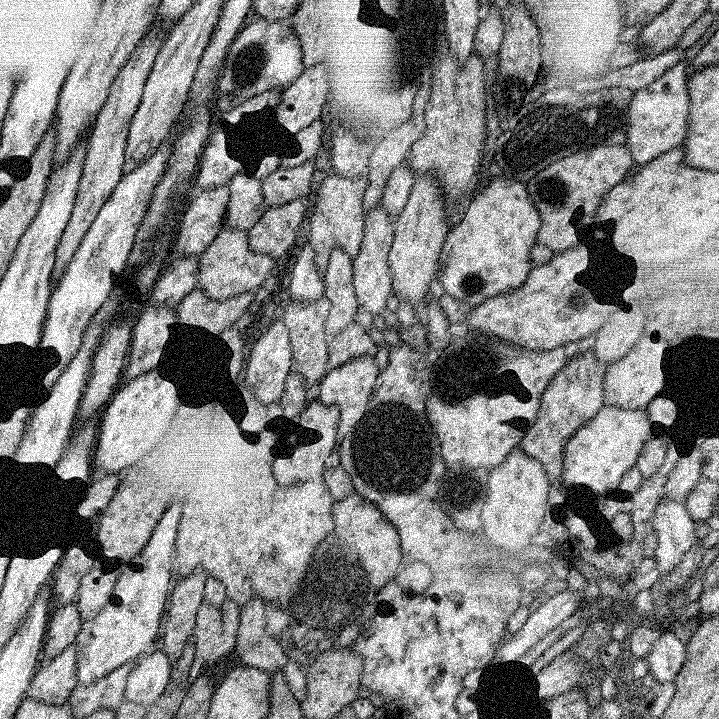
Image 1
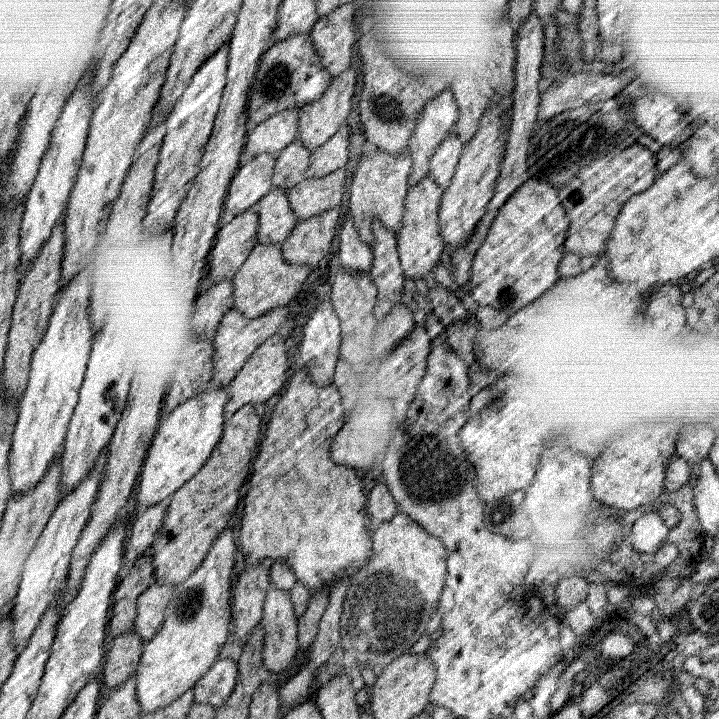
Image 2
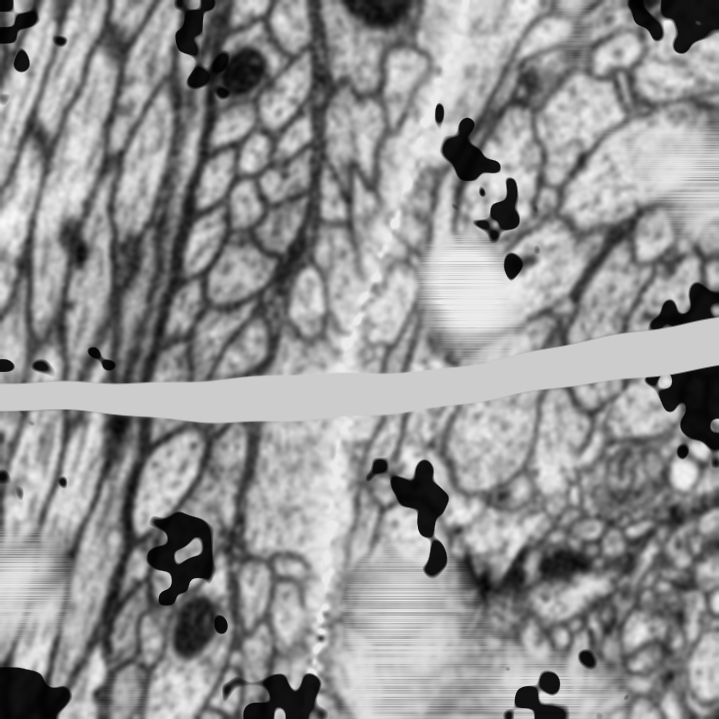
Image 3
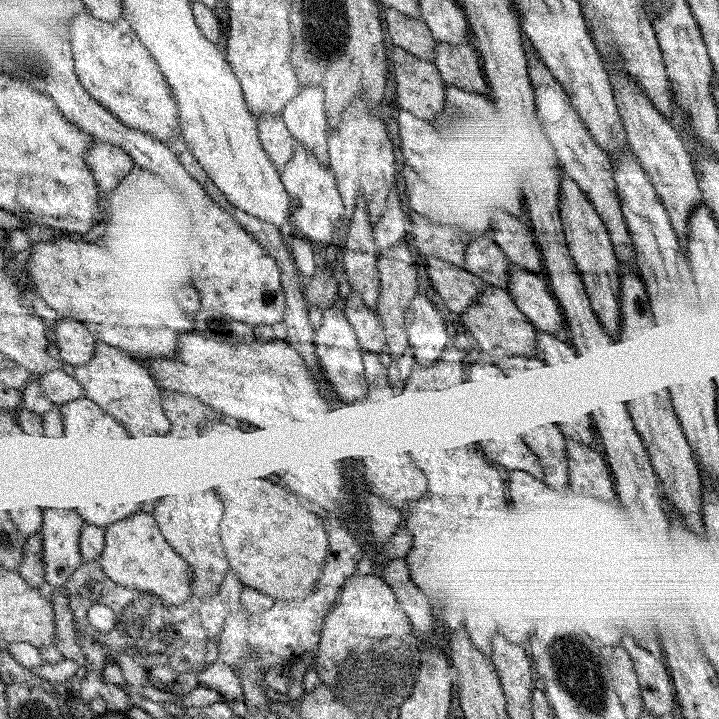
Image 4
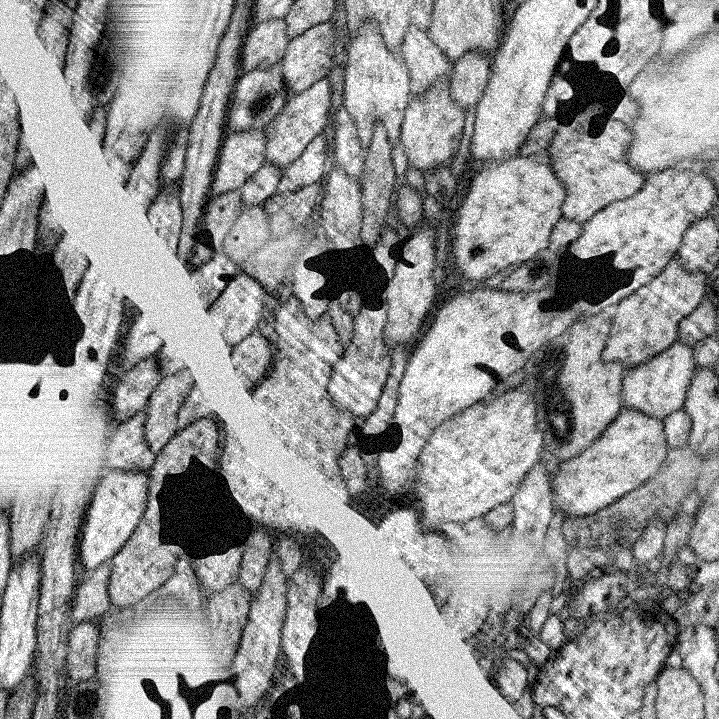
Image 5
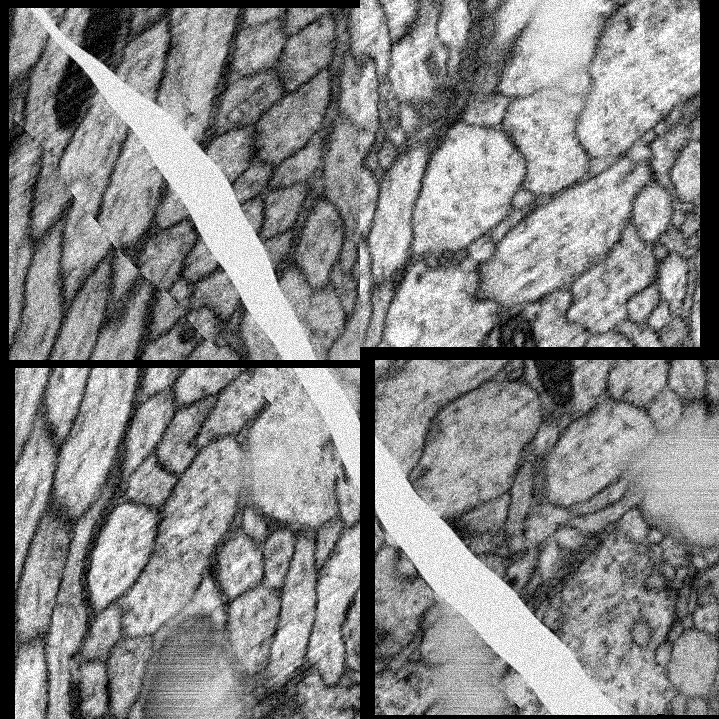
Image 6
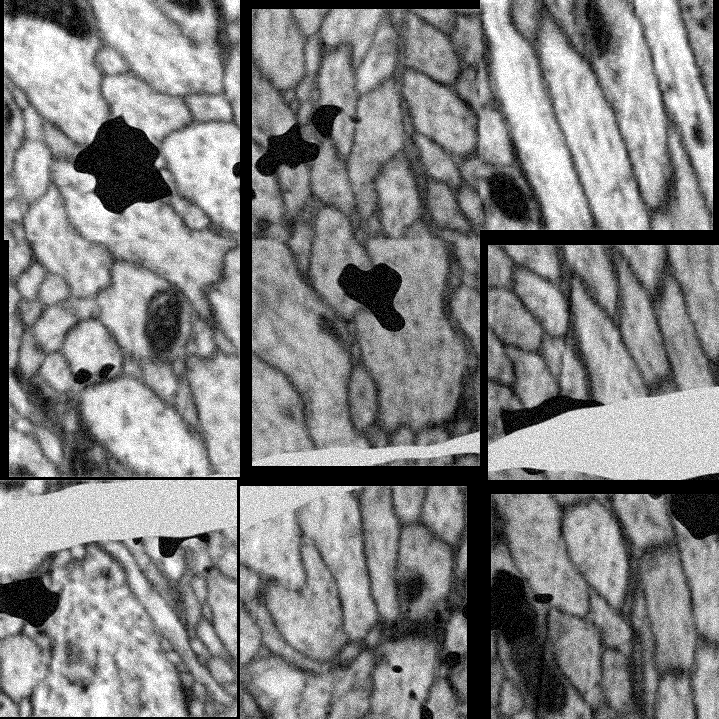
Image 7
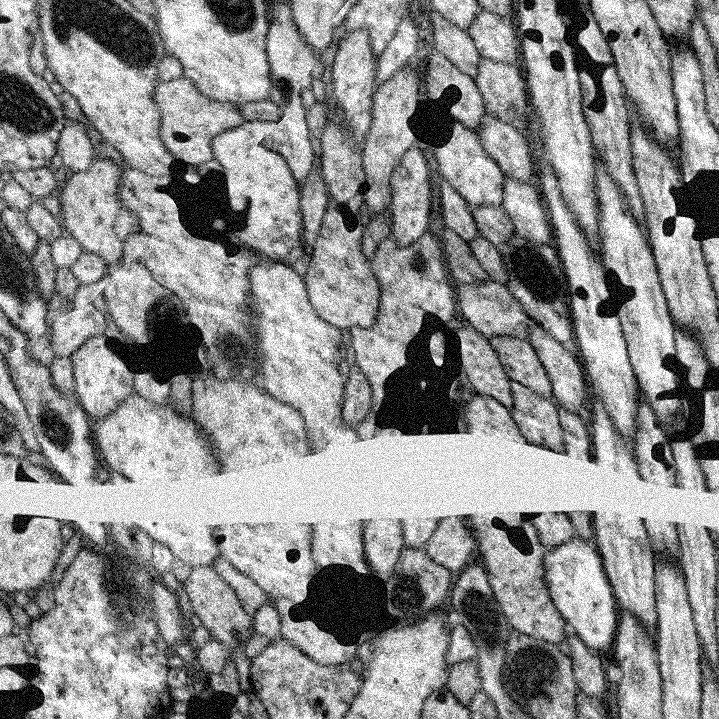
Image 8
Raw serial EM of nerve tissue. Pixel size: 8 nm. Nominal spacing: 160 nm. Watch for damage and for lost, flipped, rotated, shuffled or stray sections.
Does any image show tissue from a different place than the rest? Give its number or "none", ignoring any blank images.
none

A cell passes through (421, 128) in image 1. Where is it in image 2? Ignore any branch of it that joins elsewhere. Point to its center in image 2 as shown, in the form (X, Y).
(438, 119)

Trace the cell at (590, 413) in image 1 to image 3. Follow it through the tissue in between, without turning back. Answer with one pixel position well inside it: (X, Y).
(609, 295)

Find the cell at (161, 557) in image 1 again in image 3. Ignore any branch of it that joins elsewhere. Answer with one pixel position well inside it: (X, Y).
(202, 632)

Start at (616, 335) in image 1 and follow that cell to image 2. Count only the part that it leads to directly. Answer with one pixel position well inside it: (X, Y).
(665, 318)

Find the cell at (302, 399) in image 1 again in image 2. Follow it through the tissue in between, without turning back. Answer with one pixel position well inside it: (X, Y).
(347, 380)

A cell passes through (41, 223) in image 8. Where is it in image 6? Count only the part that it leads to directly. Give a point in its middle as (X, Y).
(671, 280)

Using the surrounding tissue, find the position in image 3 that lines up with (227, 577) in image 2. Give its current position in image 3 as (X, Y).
(236, 590)

